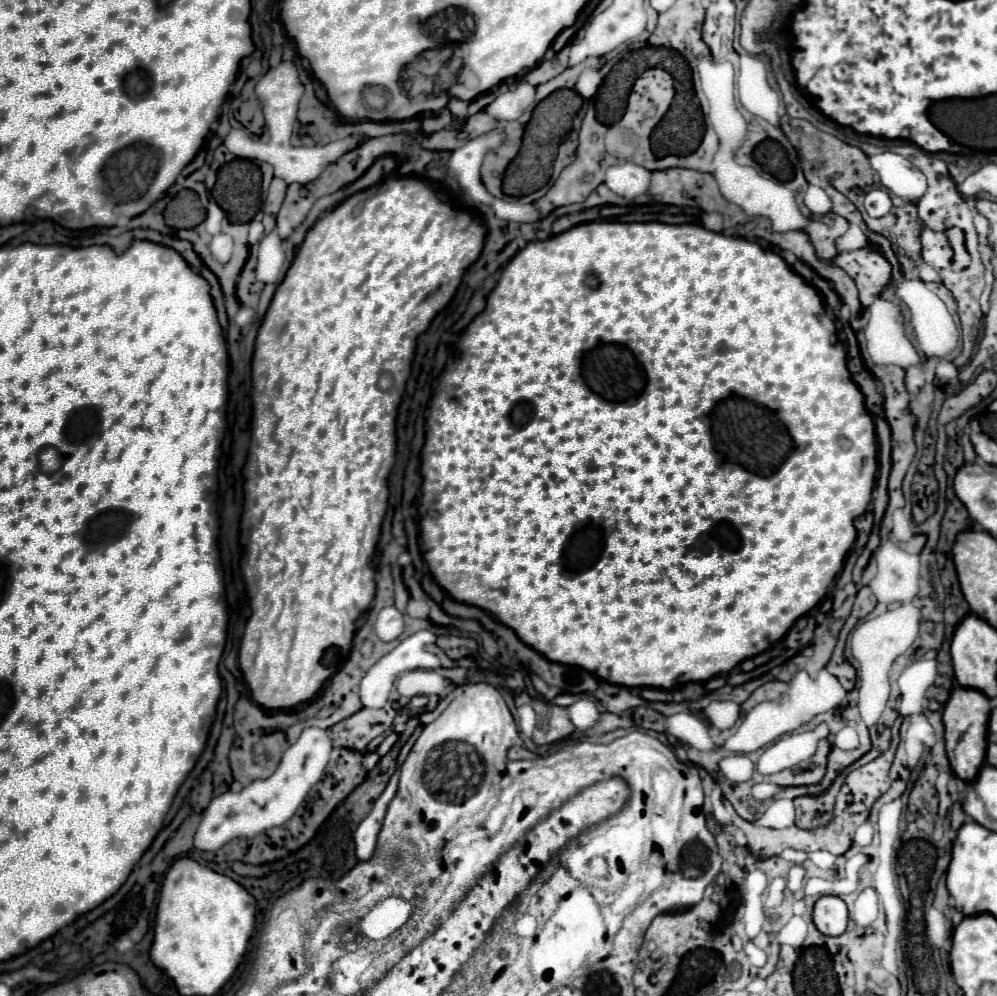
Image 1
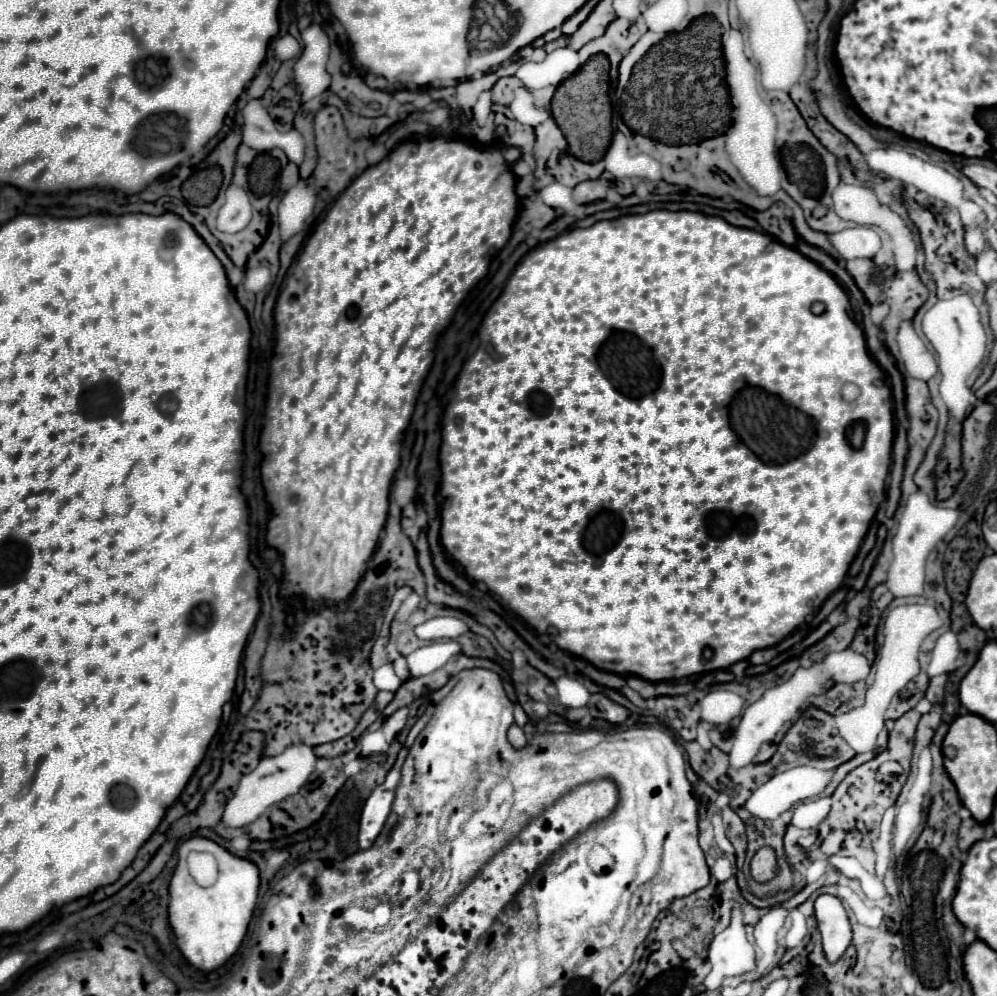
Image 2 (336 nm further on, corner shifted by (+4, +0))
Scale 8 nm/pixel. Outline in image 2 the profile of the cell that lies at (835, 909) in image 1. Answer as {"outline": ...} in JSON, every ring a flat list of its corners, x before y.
{"outline":[[819,895,815,899,815,915,823,937,823,953,829,963,835,963,851,943,851,925,845,907,833,895]]}

